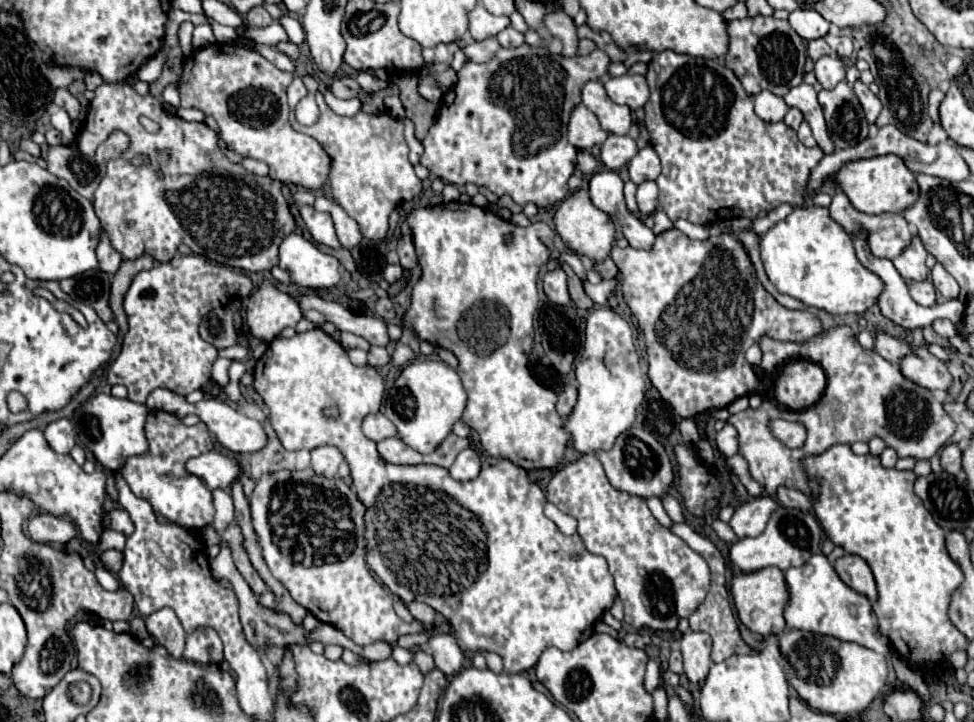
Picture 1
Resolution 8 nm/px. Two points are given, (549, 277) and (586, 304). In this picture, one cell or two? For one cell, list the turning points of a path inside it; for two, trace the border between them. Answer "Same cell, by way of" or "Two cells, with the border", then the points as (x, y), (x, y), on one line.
Two cells, with the border (561, 267), (567, 274), (567, 289), (569, 290), (571, 304)

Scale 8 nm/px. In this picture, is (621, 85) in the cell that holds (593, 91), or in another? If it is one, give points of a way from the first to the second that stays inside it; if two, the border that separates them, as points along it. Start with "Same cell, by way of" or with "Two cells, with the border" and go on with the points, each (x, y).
Two cells, with the border (602, 80), (604, 88), (608, 93), (608, 96), (618, 104), (628, 105), (633, 111)

